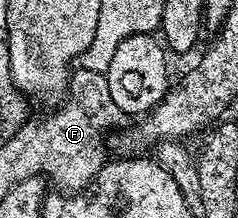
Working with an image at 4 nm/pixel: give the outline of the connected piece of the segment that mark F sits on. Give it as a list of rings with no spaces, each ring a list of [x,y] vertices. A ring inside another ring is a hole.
[[[82,66],[68,77],[66,98],[63,106],[51,116],[31,120],[31,142],[47,160],[46,177],[50,183],[57,184],[60,193],[77,194],[84,191],[108,165],[110,156],[101,136],[124,121],[125,115],[113,100],[107,75]]]

